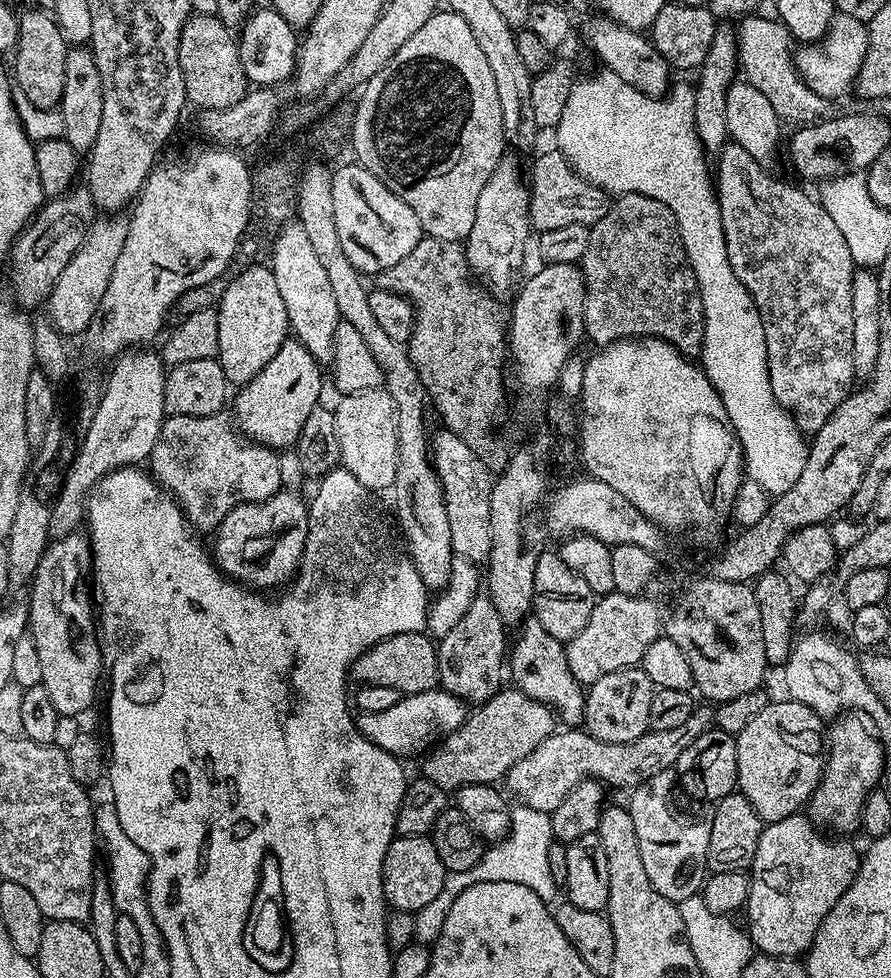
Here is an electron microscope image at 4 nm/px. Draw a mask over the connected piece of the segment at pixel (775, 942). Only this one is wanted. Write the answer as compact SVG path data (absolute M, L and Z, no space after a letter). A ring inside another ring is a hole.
M797 814L782 818L782 822L764 824L760 829L758 850L750 869L750 894L746 905L748 926L746 932L753 945L766 956L791 956L800 958L812 947L817 930L822 926L826 914L846 894L850 882L860 869L861 853L848 838L833 838L817 828L807 815Z

